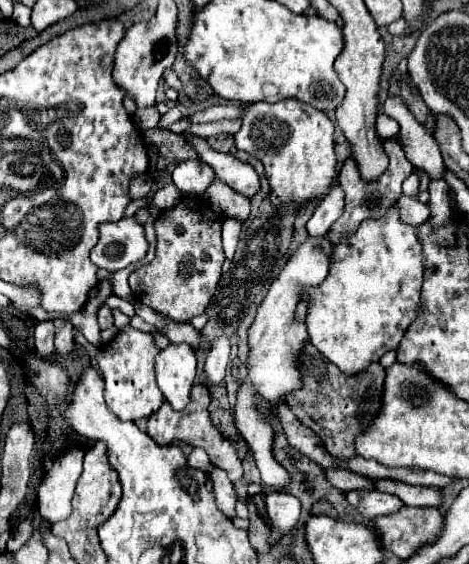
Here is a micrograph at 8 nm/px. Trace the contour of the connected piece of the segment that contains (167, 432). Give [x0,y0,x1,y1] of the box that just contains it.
[146,385,242,483]

